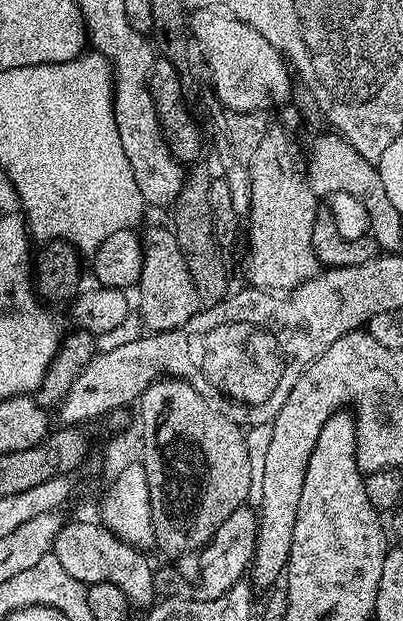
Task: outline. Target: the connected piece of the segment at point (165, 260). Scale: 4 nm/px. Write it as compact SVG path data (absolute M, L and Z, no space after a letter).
M154 226L144 234L144 268L136 293L136 314L142 317L145 329L150 332L175 330L198 313L200 303L196 284L188 272L188 264L184 264L184 252L180 252L180 244L176 244L173 229Z

